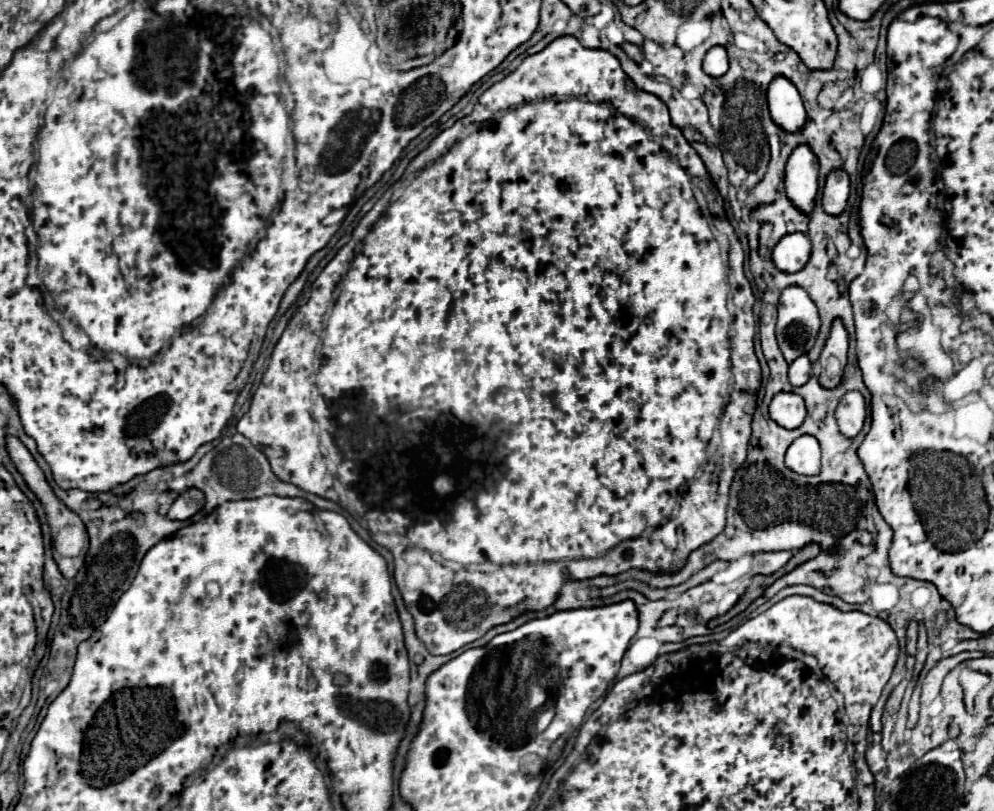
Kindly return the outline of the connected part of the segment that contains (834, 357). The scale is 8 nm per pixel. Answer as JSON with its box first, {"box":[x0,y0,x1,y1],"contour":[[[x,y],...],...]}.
{"box":[820,318,848,388],"contour":[[[840,318],[832,322],[830,336],[824,344],[824,350],[820,354],[820,384],[826,388],[832,388],[840,382],[844,366],[846,366],[846,352],[848,352],[848,332]]]}

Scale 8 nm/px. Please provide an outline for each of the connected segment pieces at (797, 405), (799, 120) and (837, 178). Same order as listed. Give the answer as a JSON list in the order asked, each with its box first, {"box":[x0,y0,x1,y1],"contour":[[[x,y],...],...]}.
[{"box":[770,392,806,428],"contour":[[[778,392],[770,402],[770,418],[782,428],[798,428],[806,418],[802,396],[794,392]]]},{"box":[768,76,806,132],"contour":[[[776,76],[768,84],[768,106],[772,120],[780,128],[788,132],[796,132],[804,126],[806,110],[796,86],[788,78]]]},{"box":[822,170,850,216],"contour":[[[832,170],[824,184],[822,208],[834,216],[842,214],[842,210],[846,208],[846,202],[848,202],[848,194],[850,194],[848,174],[844,170]]]}]

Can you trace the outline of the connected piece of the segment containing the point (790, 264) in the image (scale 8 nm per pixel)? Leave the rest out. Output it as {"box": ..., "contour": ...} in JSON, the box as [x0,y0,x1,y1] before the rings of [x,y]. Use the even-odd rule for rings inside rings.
{"box":[772,232,810,272],"contour":[[[792,232],[780,238],[772,250],[772,262],[782,272],[798,272],[810,258],[810,240],[802,232]]]}

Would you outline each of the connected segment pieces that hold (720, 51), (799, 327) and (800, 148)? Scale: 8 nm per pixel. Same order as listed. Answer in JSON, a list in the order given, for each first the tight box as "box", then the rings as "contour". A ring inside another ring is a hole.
[{"box":[702,46,728,78],"contour":[[[724,46],[710,48],[706,52],[706,56],[704,56],[704,64],[702,66],[704,66],[704,72],[708,76],[718,78],[718,76],[726,74],[726,70],[728,70],[728,54],[726,54],[726,48]]]},{"box":[776,286,818,362],"contour":[[[800,286],[784,288],[778,304],[776,338],[786,362],[792,362],[794,358],[808,354],[814,346],[818,330],[818,308],[810,300],[806,290]]]},{"box":[786,144,818,214],"contour":[[[798,144],[786,164],[786,194],[792,204],[810,214],[818,192],[818,158],[808,144]]]}]

